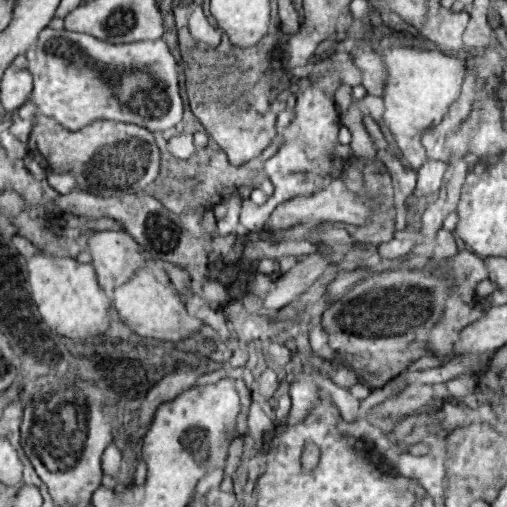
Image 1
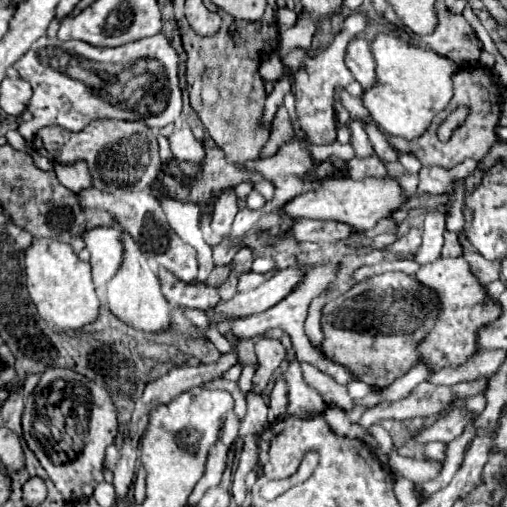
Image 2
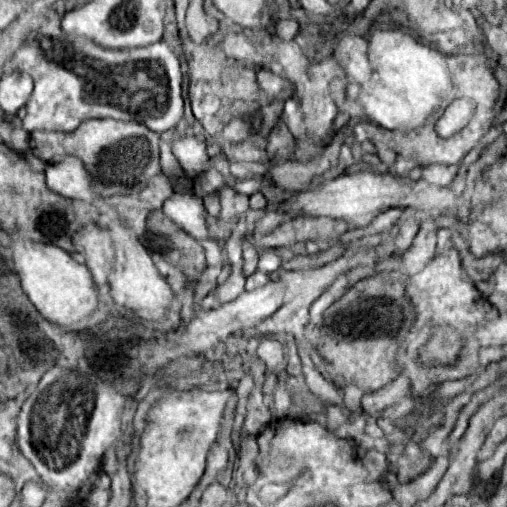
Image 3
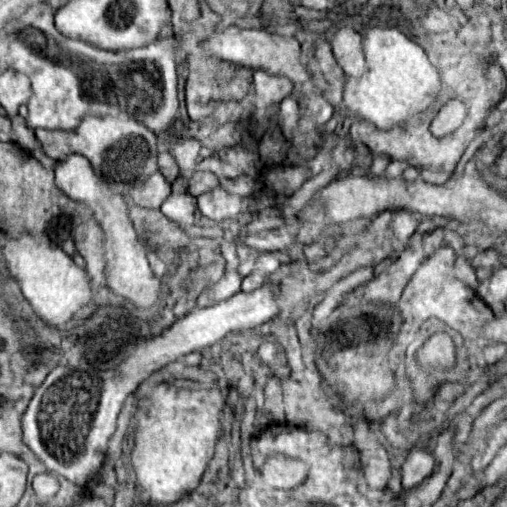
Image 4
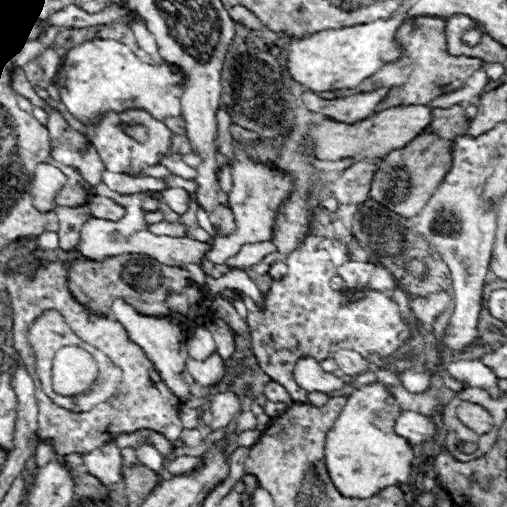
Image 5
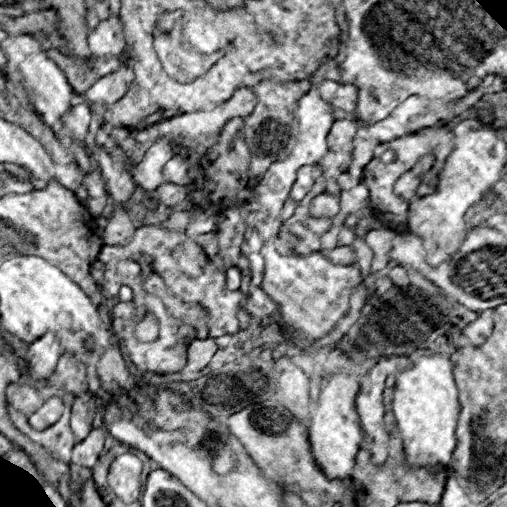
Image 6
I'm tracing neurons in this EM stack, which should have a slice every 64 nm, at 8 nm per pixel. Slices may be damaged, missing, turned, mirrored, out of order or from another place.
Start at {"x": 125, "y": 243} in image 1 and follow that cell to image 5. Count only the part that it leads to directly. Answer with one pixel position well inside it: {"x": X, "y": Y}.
{"x": 353, "y": 109}

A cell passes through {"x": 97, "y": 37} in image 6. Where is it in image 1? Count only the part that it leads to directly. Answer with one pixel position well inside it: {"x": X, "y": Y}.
{"x": 499, "y": 270}

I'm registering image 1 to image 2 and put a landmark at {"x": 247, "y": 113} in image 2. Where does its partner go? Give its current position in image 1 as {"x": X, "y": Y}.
{"x": 248, "y": 120}

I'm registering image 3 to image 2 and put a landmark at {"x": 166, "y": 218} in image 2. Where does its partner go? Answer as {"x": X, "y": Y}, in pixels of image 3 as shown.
{"x": 171, "y": 218}

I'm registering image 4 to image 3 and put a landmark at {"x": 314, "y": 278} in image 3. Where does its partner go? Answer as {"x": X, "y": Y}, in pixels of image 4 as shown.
{"x": 315, "y": 283}

